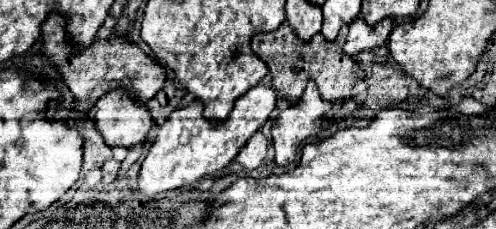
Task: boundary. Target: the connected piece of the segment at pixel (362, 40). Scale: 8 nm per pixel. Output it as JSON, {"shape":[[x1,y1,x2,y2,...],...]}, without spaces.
{"shape":[[358,16,350,24,350,32,346,36,344,52,348,56,354,56,362,50,370,50,370,48,376,48,376,46,386,46,390,30,392,30,392,20,390,18,384,18,380,24,376,24,376,28,372,28,364,22,364,18]]}

